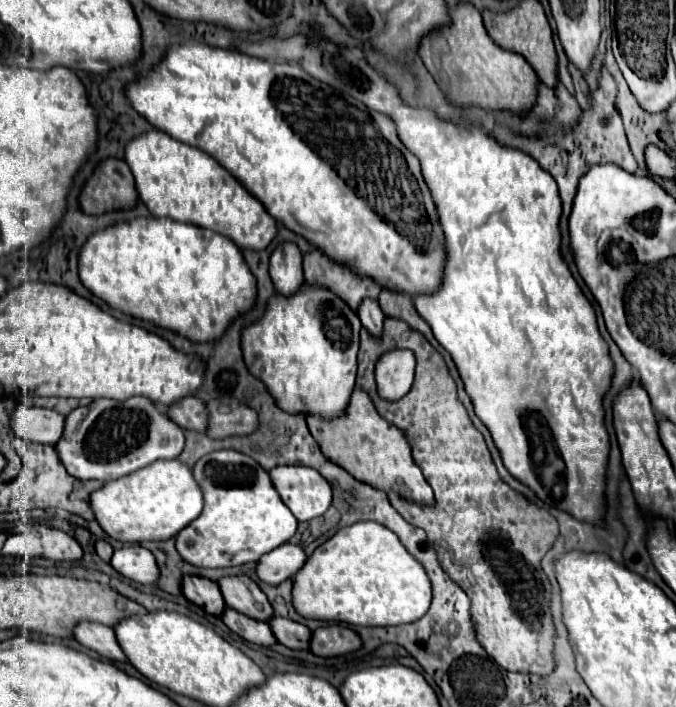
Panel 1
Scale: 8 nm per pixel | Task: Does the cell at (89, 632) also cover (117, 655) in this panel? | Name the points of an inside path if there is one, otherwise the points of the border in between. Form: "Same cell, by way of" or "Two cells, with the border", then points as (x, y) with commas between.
Same cell, by way of (101, 647)

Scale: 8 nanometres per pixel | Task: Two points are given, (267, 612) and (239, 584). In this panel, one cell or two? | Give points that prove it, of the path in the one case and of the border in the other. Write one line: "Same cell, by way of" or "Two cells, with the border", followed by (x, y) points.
Same cell, by way of (265, 615), (255, 611)

